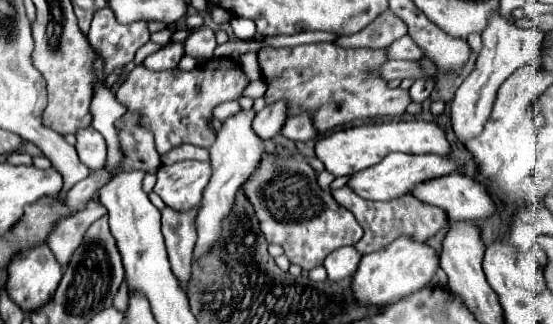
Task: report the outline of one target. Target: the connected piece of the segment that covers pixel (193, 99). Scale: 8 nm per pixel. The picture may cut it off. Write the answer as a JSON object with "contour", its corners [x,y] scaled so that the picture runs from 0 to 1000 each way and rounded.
{"contour":[[[383,176],[347,219],[304,213],[282,225],[268,219],[260,201],[246,201],[228,256],[213,275],[213,312],[231,324],[235,343],[246,343],[264,398],[271,386],[289,478],[333,441],[376,460],[391,423],[383,392],[383,336],[405,312],[430,312],[448,256],[452,244],[420,176]]]}

